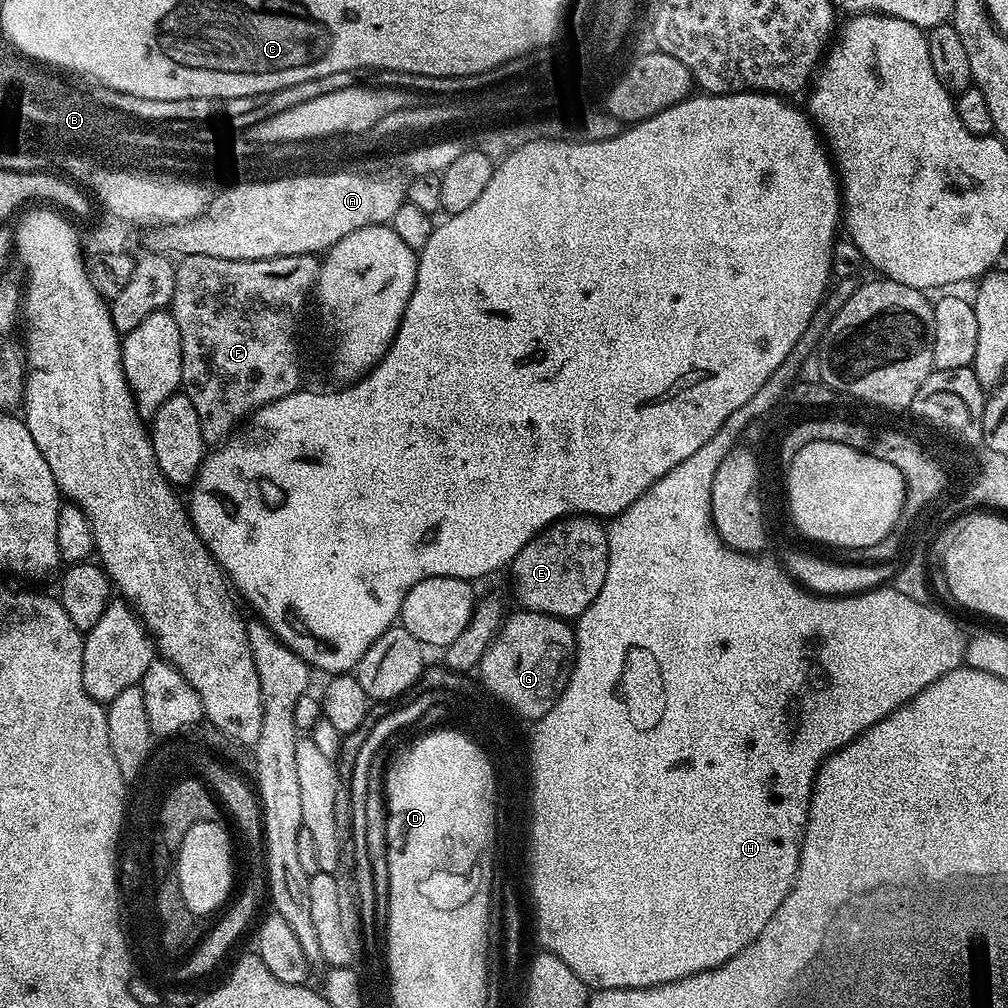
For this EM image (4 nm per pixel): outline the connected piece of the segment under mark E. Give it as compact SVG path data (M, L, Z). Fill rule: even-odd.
M591 516L563 517L556 521L528 542L510 565L523 609L567 620L579 619L592 605L602 590L608 568L607 527Z

